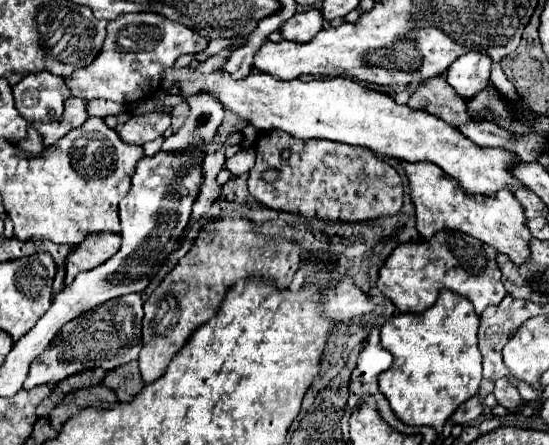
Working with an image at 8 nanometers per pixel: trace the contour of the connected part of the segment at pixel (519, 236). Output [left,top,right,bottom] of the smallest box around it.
[402,161,530,263]

